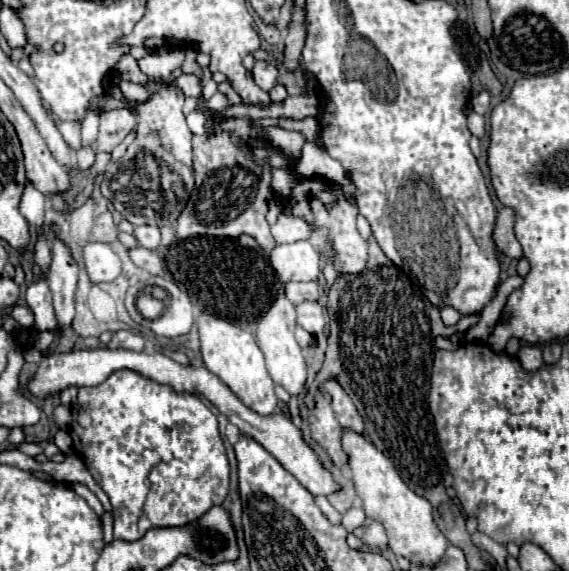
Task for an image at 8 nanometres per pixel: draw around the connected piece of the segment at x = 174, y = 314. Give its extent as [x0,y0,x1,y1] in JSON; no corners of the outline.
[126,278,194,338]

